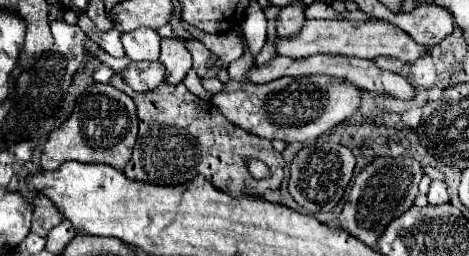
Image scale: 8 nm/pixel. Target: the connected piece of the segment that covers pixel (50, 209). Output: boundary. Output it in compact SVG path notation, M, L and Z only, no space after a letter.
M42 194L34 196L34 216L32 216L32 232L38 236L46 236L54 226L62 222L62 214L58 214L56 206L48 200L42 198Z

